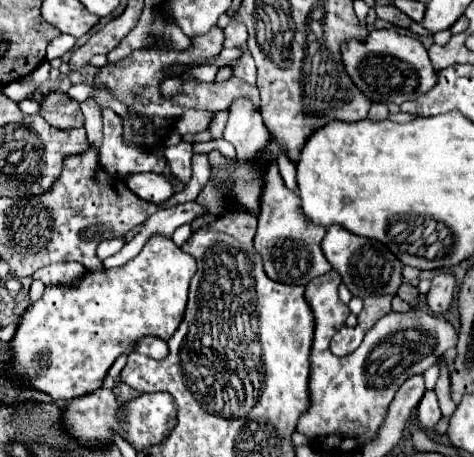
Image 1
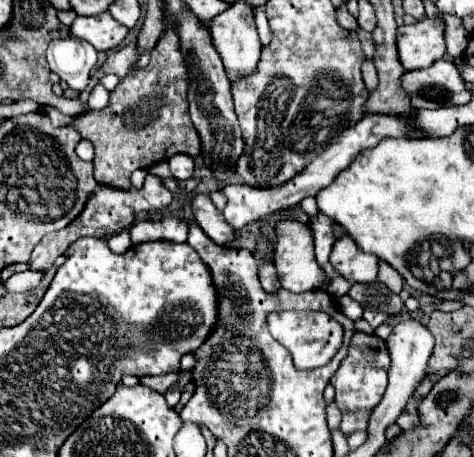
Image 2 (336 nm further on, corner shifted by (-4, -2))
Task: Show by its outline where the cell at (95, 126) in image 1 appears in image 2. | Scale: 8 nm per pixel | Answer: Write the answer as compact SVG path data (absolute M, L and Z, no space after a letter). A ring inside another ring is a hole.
M97 84L93 88L93 110L99 110L99 108L107 106L107 100L109 100L109 92L101 84Z

